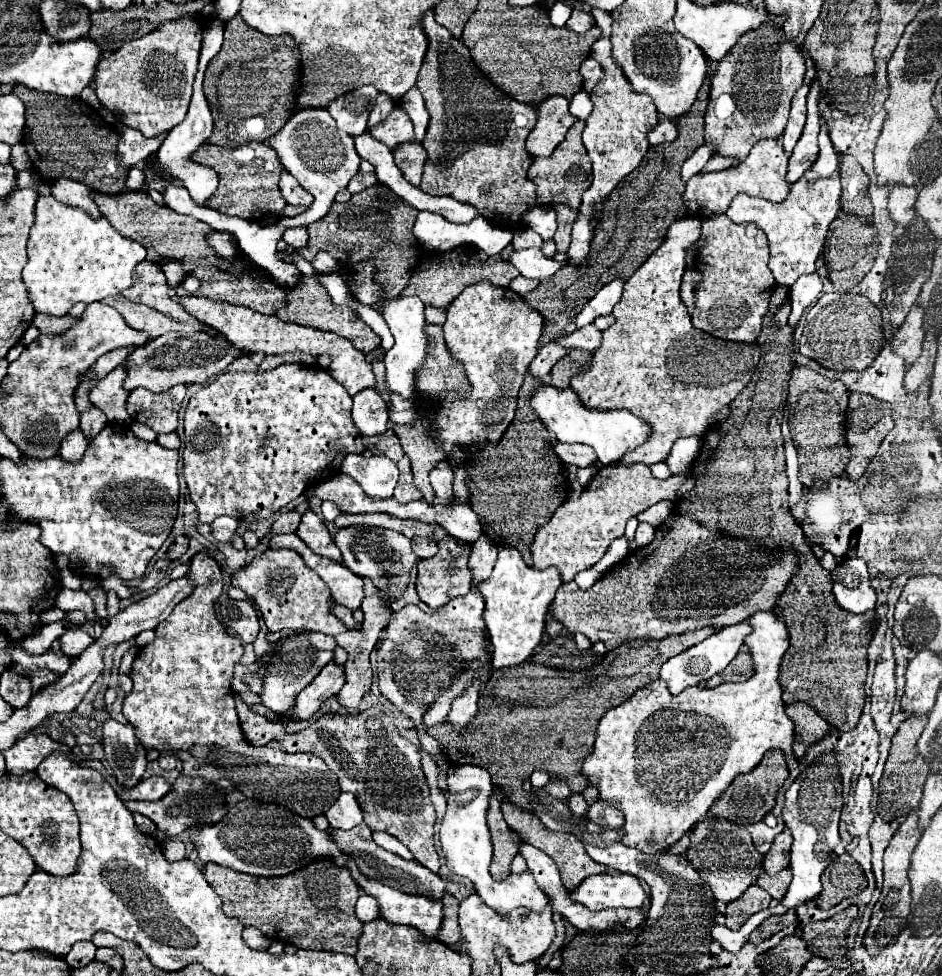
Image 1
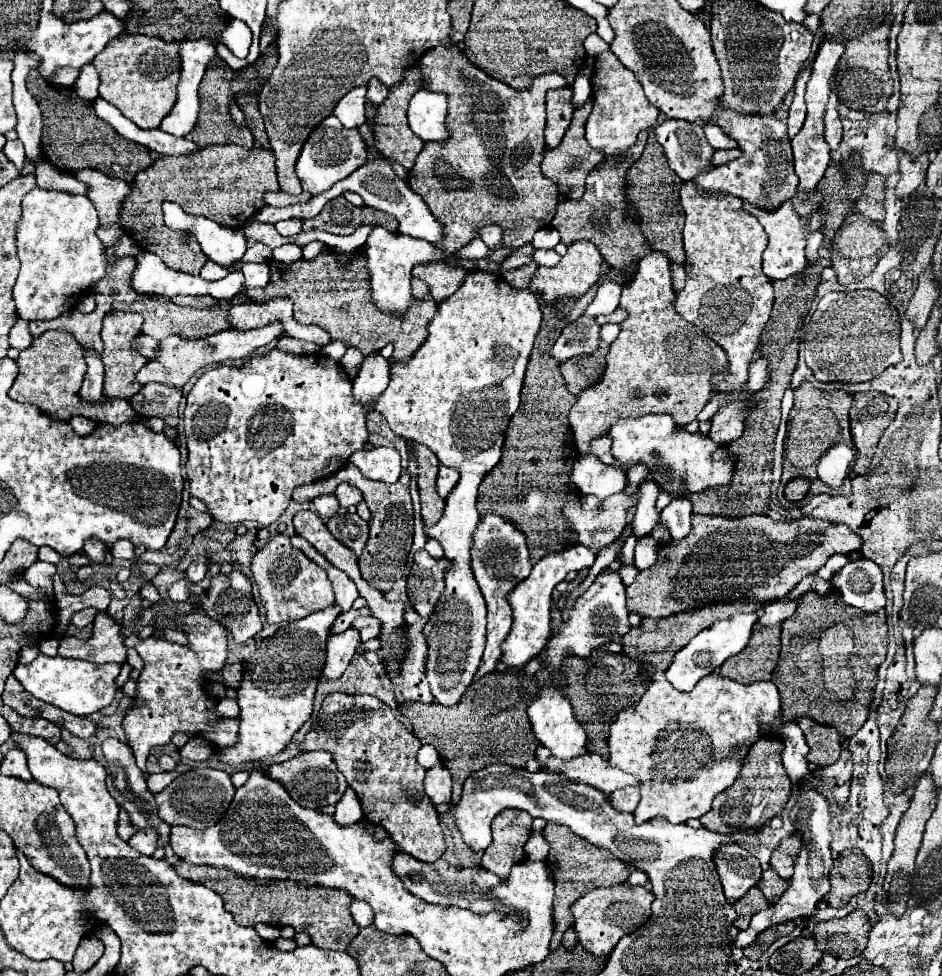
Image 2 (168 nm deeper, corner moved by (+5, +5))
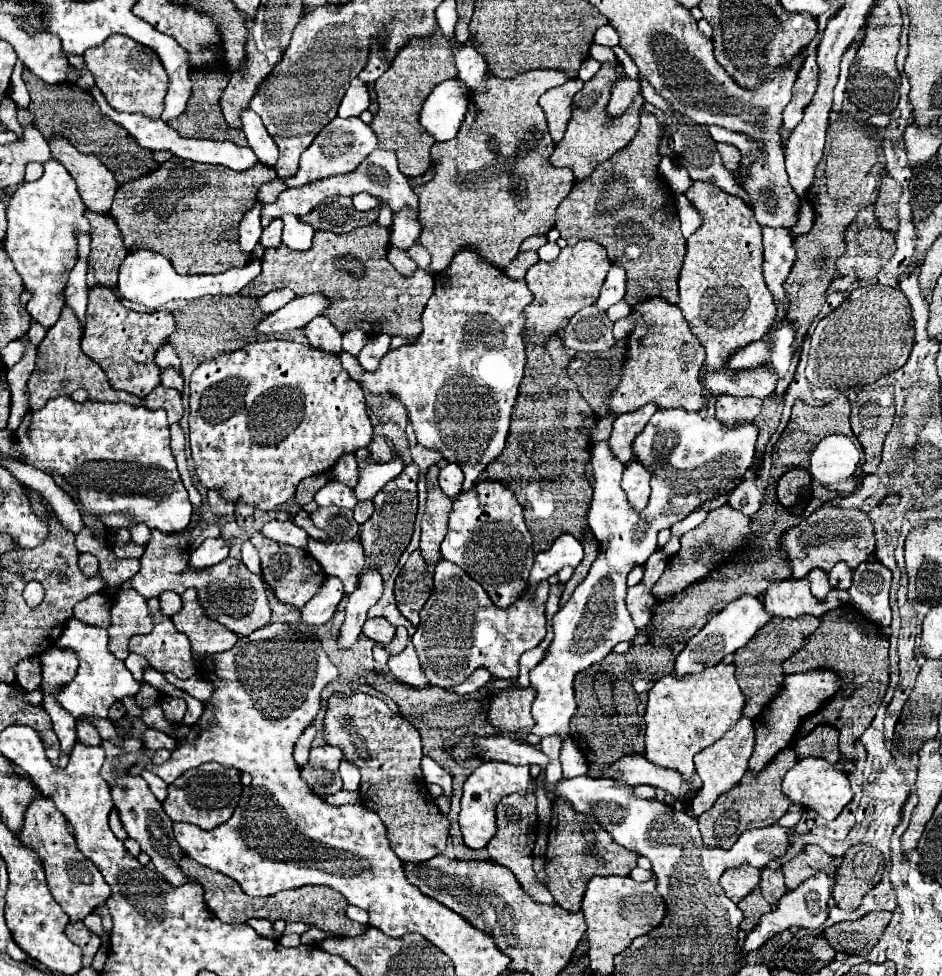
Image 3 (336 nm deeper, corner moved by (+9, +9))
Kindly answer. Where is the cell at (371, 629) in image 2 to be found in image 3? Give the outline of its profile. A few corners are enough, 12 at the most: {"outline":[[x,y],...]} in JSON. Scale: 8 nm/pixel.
{"outline":[[382,617],[368,619],[362,633],[374,641],[388,643],[394,627]]}

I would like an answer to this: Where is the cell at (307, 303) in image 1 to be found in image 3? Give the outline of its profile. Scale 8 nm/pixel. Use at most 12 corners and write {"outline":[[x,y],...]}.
{"outline":[[388,229],[266,249],[240,293],[324,293],[340,333],[418,337],[434,277],[400,275]]}

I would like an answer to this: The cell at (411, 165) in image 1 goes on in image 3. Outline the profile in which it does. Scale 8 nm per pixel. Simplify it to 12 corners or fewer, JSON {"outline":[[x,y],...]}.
{"outline":[[440,29],[412,39],[376,81],[370,127],[400,171],[428,169],[436,141],[418,125],[434,85],[456,77]]}

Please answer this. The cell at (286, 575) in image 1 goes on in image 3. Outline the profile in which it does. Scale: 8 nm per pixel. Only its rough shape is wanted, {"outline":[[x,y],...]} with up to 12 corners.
{"outline":[[254,533],[264,583],[302,609],[326,581],[308,551]]}

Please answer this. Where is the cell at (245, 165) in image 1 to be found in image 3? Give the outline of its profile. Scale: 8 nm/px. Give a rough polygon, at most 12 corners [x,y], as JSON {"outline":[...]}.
{"outline":[[172,157],[120,185],[128,251],[184,275],[248,263],[238,223],[260,161],[234,171]]}

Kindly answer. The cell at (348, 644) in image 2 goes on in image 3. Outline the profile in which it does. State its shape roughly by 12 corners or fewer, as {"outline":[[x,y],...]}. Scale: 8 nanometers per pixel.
{"outline":[[378,571],[362,573],[346,601],[346,619],[336,639],[350,649],[362,631],[366,613],[380,599]]}

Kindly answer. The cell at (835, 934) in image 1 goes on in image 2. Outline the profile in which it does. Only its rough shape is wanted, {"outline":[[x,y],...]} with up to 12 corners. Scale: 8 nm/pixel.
{"outline":[[862,909],[816,923],[816,947],[862,955],[872,925]]}

